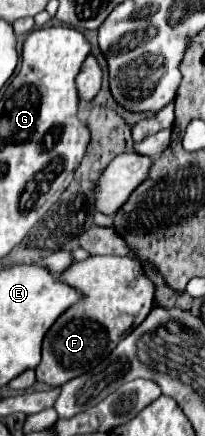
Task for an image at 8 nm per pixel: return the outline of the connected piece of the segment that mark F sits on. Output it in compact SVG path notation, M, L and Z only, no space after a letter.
M89 256L69 266L61 278L69 286L81 290L85 298L71 306L59 322L51 326L51 336L47 332L43 340L43 358L35 370L37 380L49 386L63 386L107 358L115 346L149 316L157 292L155 284L133 256Z

